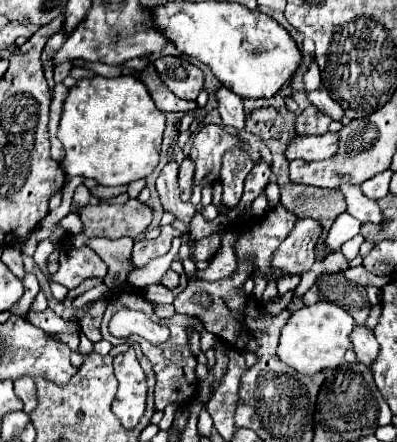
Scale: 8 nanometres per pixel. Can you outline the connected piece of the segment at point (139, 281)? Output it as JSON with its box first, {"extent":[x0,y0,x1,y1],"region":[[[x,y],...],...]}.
{"extent":[127,237,181,289],"region":[[[181,237],[173,239],[171,251],[169,251],[167,255],[149,261],[149,263],[147,263],[145,267],[141,267],[141,269],[131,271],[129,277],[127,277],[127,281],[129,281],[131,285],[139,287],[139,289],[145,289],[145,287],[149,287],[149,285],[153,285],[153,283],[159,283],[161,277],[163,277],[163,273],[171,267],[173,257],[178,254],[181,243]]]}

